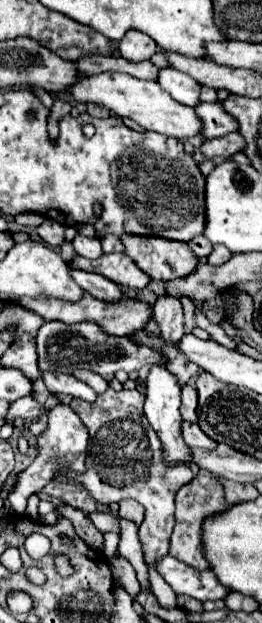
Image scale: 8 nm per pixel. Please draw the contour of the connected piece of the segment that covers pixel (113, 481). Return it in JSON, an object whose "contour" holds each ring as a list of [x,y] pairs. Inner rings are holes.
{"contour":[[[108,389],[106,393],[98,395],[94,403],[72,399],[70,409],[88,427],[90,443],[88,443],[88,457],[86,457],[88,471],[82,475],[72,473],[68,477],[78,479],[88,489],[88,493],[104,505],[110,505],[112,501],[122,501],[122,499],[134,499],[146,509],[146,519],[142,525],[142,533],[138,537],[142,543],[144,561],[148,563],[152,591],[158,597],[162,607],[176,607],[176,593],[172,593],[172,589],[166,585],[160,573],[156,573],[156,561],[168,555],[170,535],[174,529],[174,497],[182,485],[192,481],[194,473],[186,465],[170,467],[162,461],[162,443],[156,431],[148,425],[142,405],[144,405],[144,395],[136,389],[134,391]]]}

